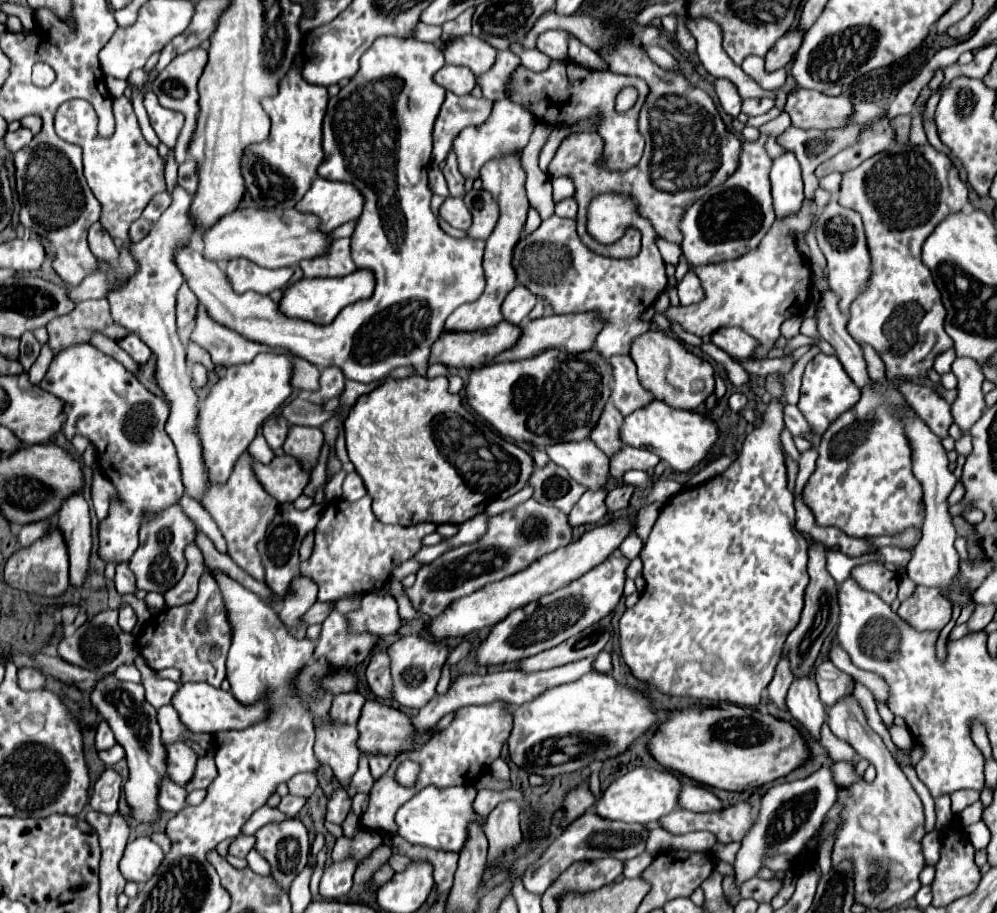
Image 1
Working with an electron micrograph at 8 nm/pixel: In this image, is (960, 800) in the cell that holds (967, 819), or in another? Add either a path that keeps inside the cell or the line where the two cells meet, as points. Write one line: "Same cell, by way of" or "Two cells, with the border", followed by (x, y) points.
Two cells, with the border (958, 818), (959, 814), (963, 812), (965, 808), (980, 800)

